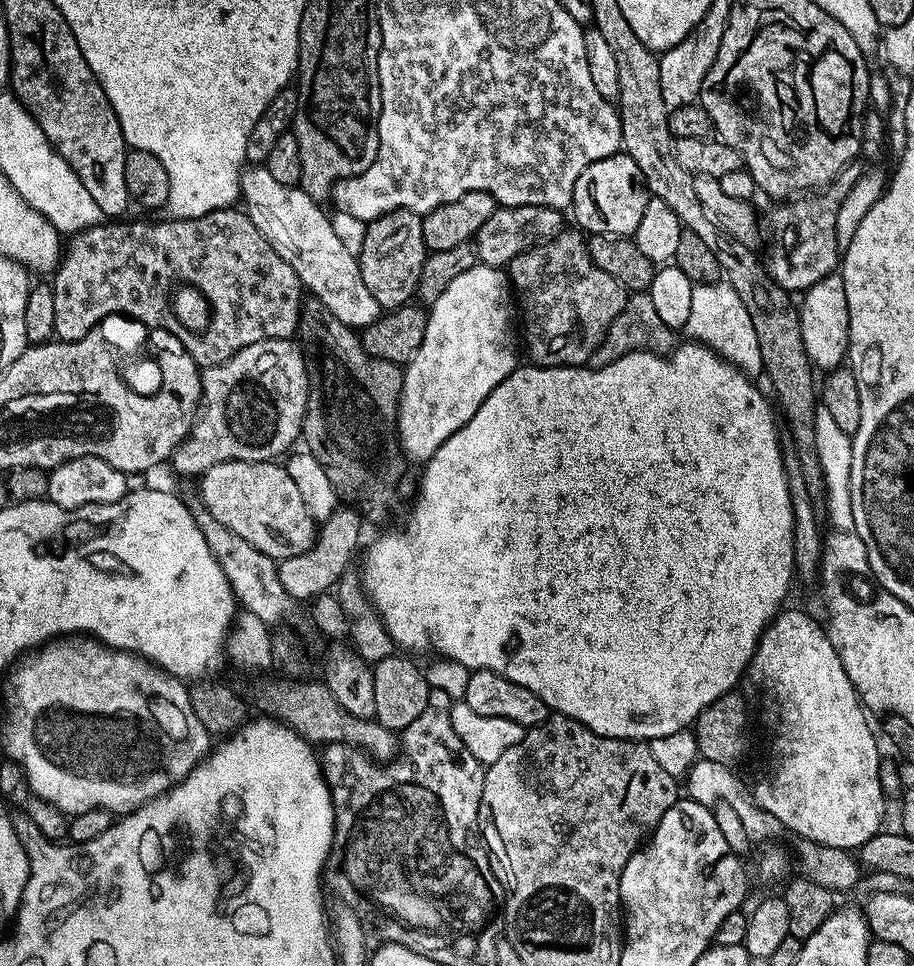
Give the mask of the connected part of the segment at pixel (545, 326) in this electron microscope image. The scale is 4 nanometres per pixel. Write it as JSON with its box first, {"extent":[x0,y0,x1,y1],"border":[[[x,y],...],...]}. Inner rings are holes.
{"extent":[506,230,626,368],"border":[[[562,230],[535,248],[527,248],[506,265],[519,311],[524,311],[529,361],[542,368],[587,365],[626,299],[619,282],[592,263],[585,237],[579,231],[568,231]]]}

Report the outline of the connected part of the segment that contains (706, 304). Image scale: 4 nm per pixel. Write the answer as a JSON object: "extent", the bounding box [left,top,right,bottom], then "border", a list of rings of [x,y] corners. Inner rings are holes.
{"extent":[685,280,764,378],"border":[[[719,280],[712,284],[693,285],[690,300],[690,317],[687,318],[685,335],[693,341],[715,349],[724,359],[747,373],[750,378],[763,373],[764,363],[758,348],[758,338],[750,314],[742,303],[738,292],[727,281]]]}

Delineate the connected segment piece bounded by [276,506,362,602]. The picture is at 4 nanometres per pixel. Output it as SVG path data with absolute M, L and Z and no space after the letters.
M337 507L336 512L319 525L316 543L310 550L306 550L306 554L298 554L277 563L278 578L282 580L282 586L292 600L311 602L322 593L331 593L337 587L341 576L349 571L351 564L348 563L360 544L360 520L362 521L361 513L355 507Z

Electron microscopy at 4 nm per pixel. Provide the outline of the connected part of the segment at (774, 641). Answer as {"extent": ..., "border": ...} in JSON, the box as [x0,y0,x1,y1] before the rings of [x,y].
{"extent":[746,608,886,850],"border":[[[790,608],[776,613],[768,629],[761,634],[756,653],[748,663],[746,680],[760,695],[765,726],[772,728],[768,773],[751,786],[750,793],[762,810],[778,818],[782,828],[800,836],[801,841],[858,850],[882,831],[880,823],[884,820],[886,793],[880,781],[880,748],[868,725],[869,713],[854,690],[825,625]]]}

